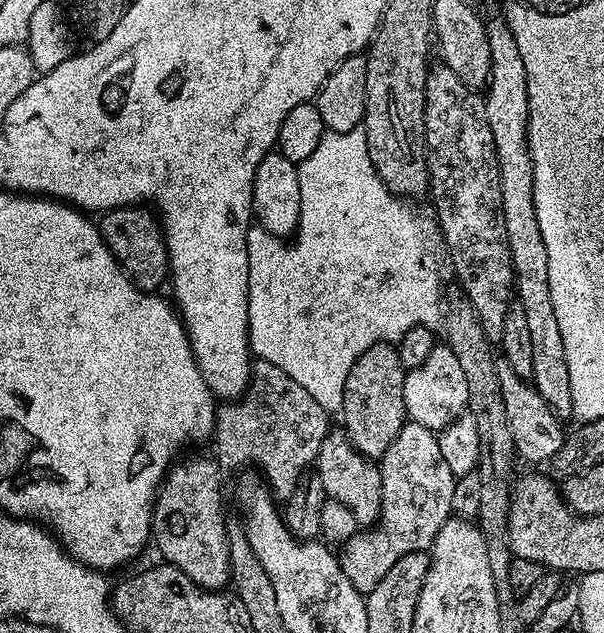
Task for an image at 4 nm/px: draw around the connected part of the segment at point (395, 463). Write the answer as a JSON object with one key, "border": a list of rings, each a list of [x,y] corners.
{"border":[[[411,420],[405,421],[398,436],[394,436],[394,444],[390,444],[383,458],[379,459],[378,465],[382,476],[382,504],[378,525],[367,532],[353,534],[343,544],[338,554],[341,570],[345,573],[346,579],[350,580],[350,584],[363,596],[371,592],[382,580],[382,576],[385,576],[402,556],[406,556],[407,553],[431,551],[432,541],[438,536],[442,524],[446,524],[453,513],[452,497],[458,479],[457,475],[450,472],[446,460],[442,460],[442,448],[434,431]]]}

